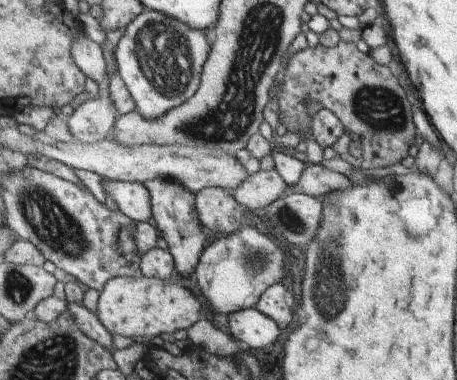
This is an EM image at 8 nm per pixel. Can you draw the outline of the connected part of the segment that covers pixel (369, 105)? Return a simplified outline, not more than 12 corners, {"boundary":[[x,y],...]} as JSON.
{"boundary":[[355,43],[293,54],[274,91],[304,140],[308,101],[337,114],[332,148],[363,169],[410,153],[408,92]]}

